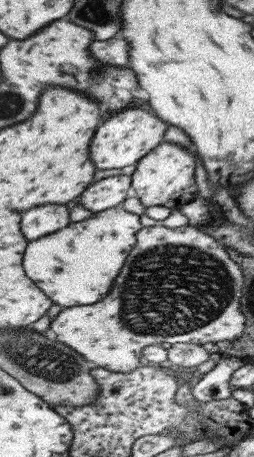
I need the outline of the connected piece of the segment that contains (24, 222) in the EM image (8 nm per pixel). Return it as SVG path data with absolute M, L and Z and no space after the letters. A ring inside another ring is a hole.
M38 205L22 213L20 231L26 239L38 239L70 223L64 205Z

